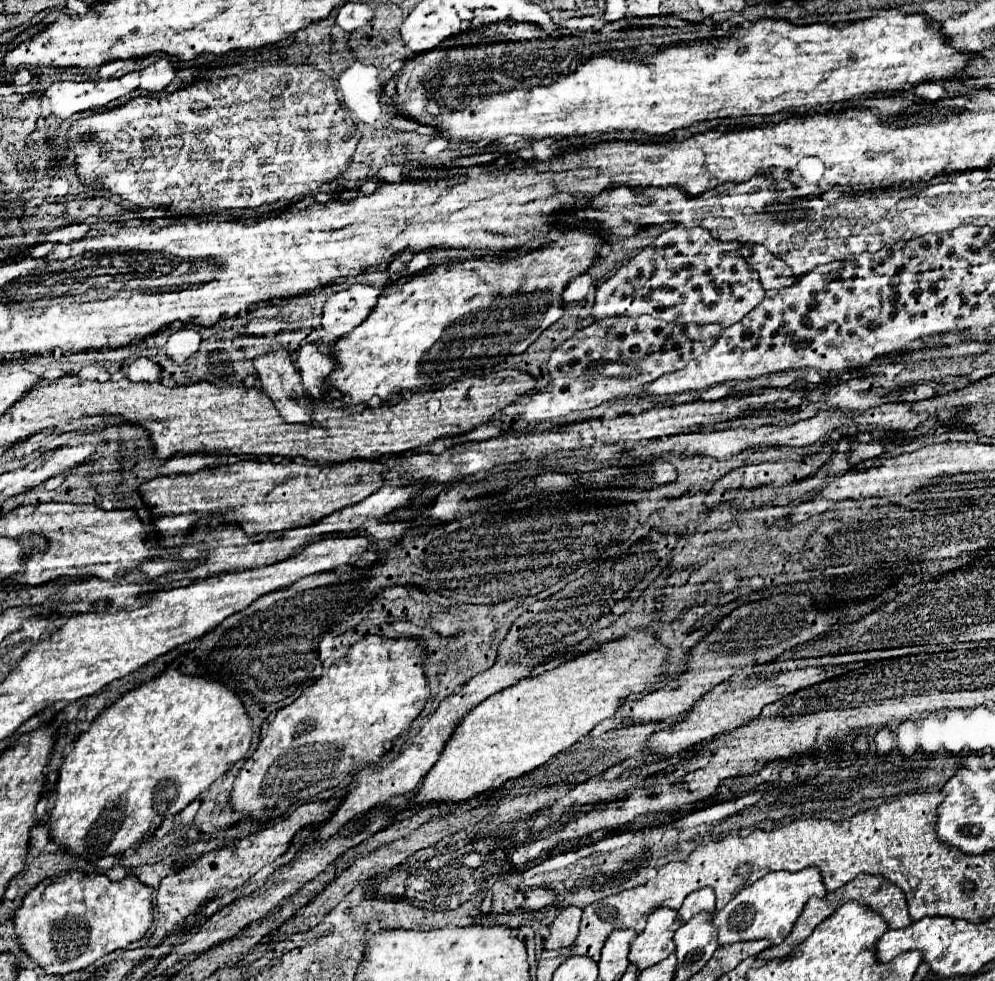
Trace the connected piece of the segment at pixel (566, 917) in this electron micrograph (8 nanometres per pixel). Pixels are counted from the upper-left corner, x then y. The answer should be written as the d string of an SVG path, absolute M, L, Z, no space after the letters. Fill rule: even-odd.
M566 907L560 911L560 915L554 919L550 927L550 937L544 941L546 949L562 949L570 947L578 935L580 929L580 917L582 909L580 907Z

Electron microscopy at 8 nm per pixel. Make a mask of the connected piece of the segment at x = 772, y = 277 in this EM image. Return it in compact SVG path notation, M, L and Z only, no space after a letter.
M744 245L740 255L750 263L752 269L760 273L760 281L764 289L782 289L796 283L790 267L784 265L778 257L766 251L762 245Z

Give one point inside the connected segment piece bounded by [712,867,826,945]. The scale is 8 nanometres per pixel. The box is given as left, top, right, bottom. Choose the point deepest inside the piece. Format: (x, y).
(767, 909)

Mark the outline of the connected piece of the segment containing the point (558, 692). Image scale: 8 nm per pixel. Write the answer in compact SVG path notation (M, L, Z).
M630 631L620 641L604 643L600 651L580 655L574 661L558 665L542 675L526 677L516 685L512 685L510 689L504 689L488 697L486 701L476 705L470 713L466 713L466 717L462 717L460 725L450 735L450 741L444 745L438 761L426 773L426 779L420 781L414 801L410 801L410 807L418 807L426 803L468 801L484 791L498 789L508 779L520 777L544 765L550 757L558 755L560 751L566 751L582 735L592 731L596 723L600 723L602 719L612 719L622 699L626 699L630 693L642 693L650 683L662 679L666 673L664 659L666 659L666 649L654 641L652 631Z

